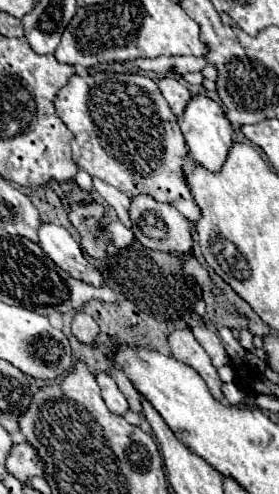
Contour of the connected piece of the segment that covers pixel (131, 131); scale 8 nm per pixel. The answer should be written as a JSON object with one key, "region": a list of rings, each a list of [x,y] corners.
{"region":[[[89,71],[87,75],[75,73],[69,83],[55,95],[55,109],[63,123],[73,131],[73,161],[79,169],[117,187],[127,197],[149,195],[159,203],[175,205],[175,209],[191,223],[197,223],[201,209],[189,193],[183,169],[187,163],[187,145],[179,131],[177,117],[169,109],[157,83],[151,77],[105,71]]]}

